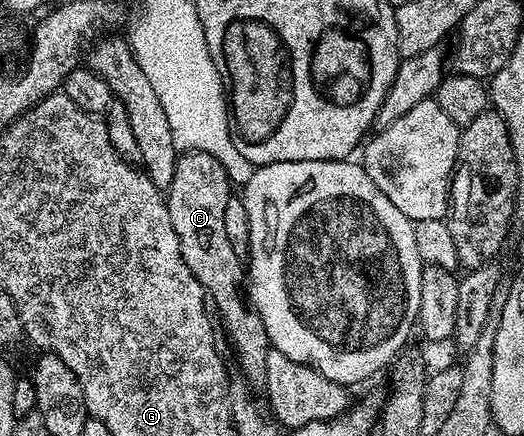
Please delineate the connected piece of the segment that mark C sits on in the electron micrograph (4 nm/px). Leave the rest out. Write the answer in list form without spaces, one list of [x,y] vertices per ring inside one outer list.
[[[185,151],[176,160],[176,168],[174,169],[174,181],[172,182],[171,187],[167,188],[167,191],[166,191],[166,202],[168,204],[168,212],[170,213],[170,221],[174,225],[174,233],[178,233],[178,245],[182,249],[182,261],[186,261],[186,267],[188,269],[190,269],[190,273],[194,277],[198,277],[198,281],[204,287],[206,295],[207,295],[207,298],[210,300],[211,306],[214,308],[215,314],[218,316],[218,319],[219,319],[219,315],[218,314],[220,314],[220,319],[221,319],[222,322],[224,322],[224,331],[225,331],[226,334],[228,334],[228,339],[229,339],[230,342],[232,342],[233,349],[236,350],[236,359],[237,359],[238,362],[240,362],[240,367],[241,367],[242,370],[244,370],[245,377],[249,379],[249,381],[247,380],[247,382],[249,384],[251,384],[251,386],[253,388],[255,388],[254,386],[256,386],[256,389],[260,389],[260,388],[263,388],[264,382],[266,381],[266,357],[268,356],[268,352],[270,350],[270,344],[269,344],[269,341],[268,341],[268,334],[266,333],[266,325],[262,325],[262,317],[260,316],[259,313],[256,312],[255,307],[253,307],[251,302],[249,302],[249,300],[246,298],[246,291],[245,291],[245,288],[244,288],[245,283],[246,283],[246,267],[245,267],[245,264],[242,262],[241,256],[238,256],[238,255],[236,255],[234,253],[234,245],[230,245],[230,237],[226,237],[226,205],[234,197],[234,191],[232,191],[232,190],[234,190],[234,184],[233,184],[232,180],[229,179],[228,174],[226,173],[226,169],[222,169],[222,161],[218,161],[214,157],[210,157],[210,153],[202,153],[201,151]]]

